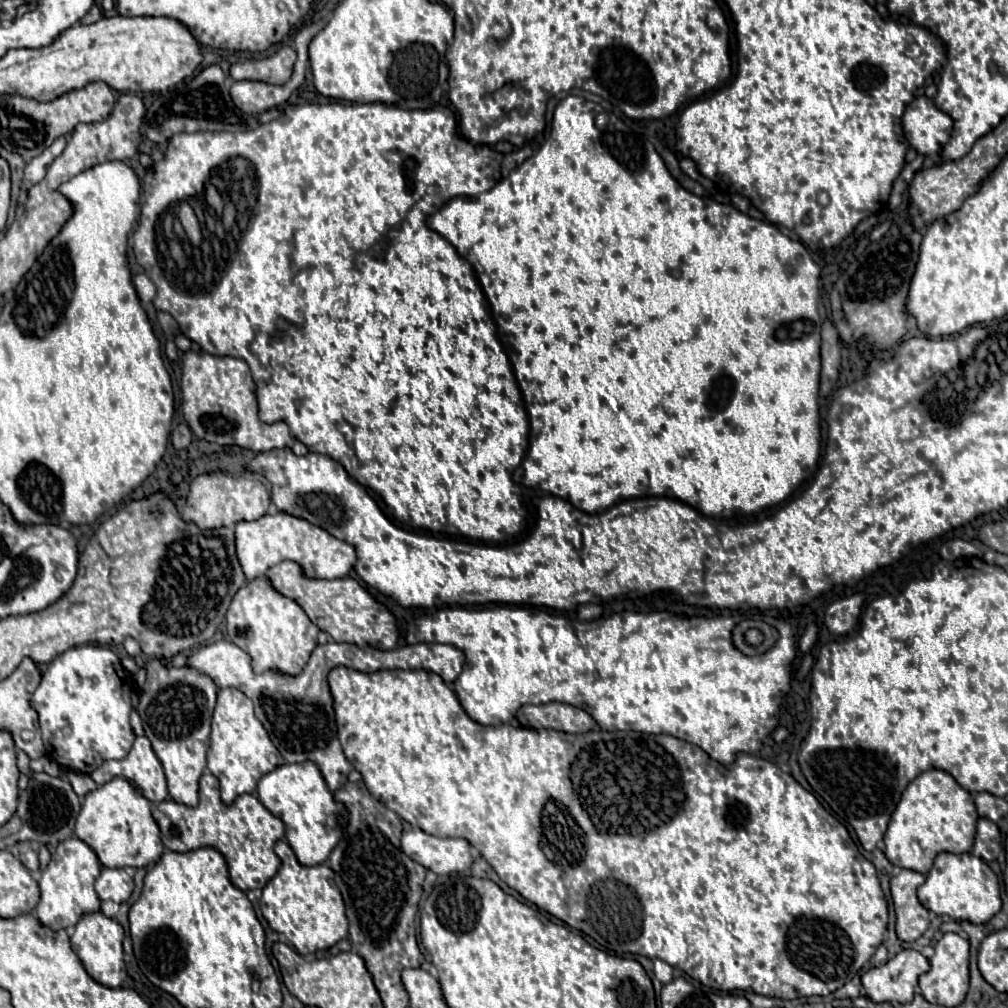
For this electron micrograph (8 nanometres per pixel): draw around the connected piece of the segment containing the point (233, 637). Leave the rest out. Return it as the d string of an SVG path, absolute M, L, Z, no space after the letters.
M254 579L244 587L240 587L230 603L226 617L228 617L226 631L230 641L250 655L252 667L258 673L276 669L276 671L282 671L282 675L298 675L298 671L306 667L306 659L310 659L310 651L314 651L314 647L318 645L318 627L306 617L306 613L300 609L296 601L274 591L274 587L266 579Z

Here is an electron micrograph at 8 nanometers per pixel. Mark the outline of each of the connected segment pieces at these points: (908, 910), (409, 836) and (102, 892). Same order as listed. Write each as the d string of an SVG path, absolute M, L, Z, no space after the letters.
M902 869L890 879L890 893L896 911L896 935L900 941L912 943L928 929L930 911L924 909L916 897L916 889L924 883L924 875Z
M407 829L402 834L402 849L410 859L436 875L460 873L472 865L470 843L466 839L442 839L422 829Z
M104 867L100 877L96 879L96 893L100 899L124 903L132 895L132 889L134 889L134 881L124 869Z

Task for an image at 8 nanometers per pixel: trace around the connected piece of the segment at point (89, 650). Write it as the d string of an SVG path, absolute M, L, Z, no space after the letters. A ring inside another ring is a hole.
M82 645L60 653L42 675L32 695L32 707L40 717L46 755L66 771L90 775L104 761L124 759L136 739L130 727L132 685L118 671L120 659L106 647Z

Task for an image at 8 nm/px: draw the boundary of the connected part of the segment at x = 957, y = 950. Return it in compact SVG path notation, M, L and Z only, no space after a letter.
M946 933L934 947L934 957L930 959L930 971L920 977L920 991L926 1001L944 1005L944 1007L958 1007L962 999L968 993L968 939L956 935L956 933Z

